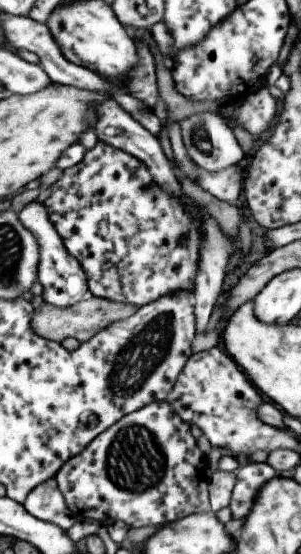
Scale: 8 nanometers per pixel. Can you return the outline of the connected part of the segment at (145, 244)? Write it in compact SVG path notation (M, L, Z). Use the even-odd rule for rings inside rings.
M94 139L83 160L63 170L63 176L52 185L51 195L44 201L44 206L67 251L85 271L88 289L95 297L141 307L165 294L192 291L202 242L197 218L188 213L195 205L186 195L175 198L165 194L152 181L147 166L140 159Z

